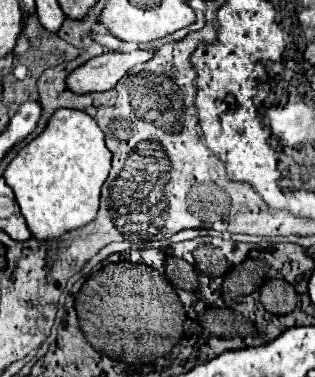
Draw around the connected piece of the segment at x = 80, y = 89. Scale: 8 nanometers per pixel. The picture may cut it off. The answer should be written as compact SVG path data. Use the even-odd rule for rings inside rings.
M135 50L129 54L107 52L101 56L95 56L67 76L67 88L77 94L111 90L125 76L129 68L133 68L135 64L147 62L151 56L153 52L147 52L147 50Z

